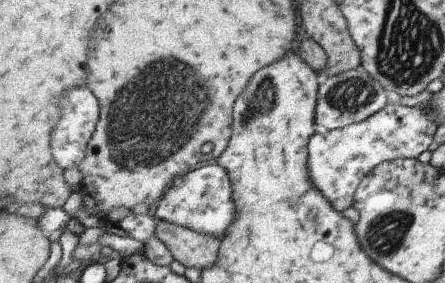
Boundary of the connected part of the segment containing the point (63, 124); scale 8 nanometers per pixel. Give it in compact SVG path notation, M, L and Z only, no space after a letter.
M74 87L70 89L70 93L64 93L60 107L62 107L62 119L57 129L54 129L54 157L63 170L78 168L85 160L90 140L97 131L98 121L101 120L101 102L90 87Z

